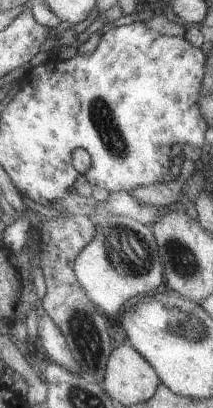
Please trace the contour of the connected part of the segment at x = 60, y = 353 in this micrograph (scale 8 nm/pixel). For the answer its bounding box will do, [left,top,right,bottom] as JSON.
[38,314,81,375]

